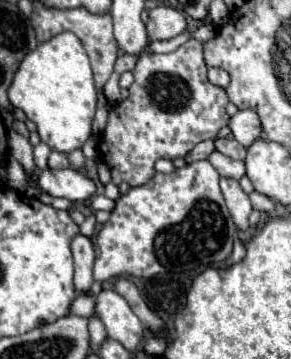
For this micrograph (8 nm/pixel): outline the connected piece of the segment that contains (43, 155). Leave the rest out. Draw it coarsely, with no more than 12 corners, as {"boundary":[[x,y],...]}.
{"boundary":[[44,142],[34,148],[38,170],[46,168],[50,146]]}

